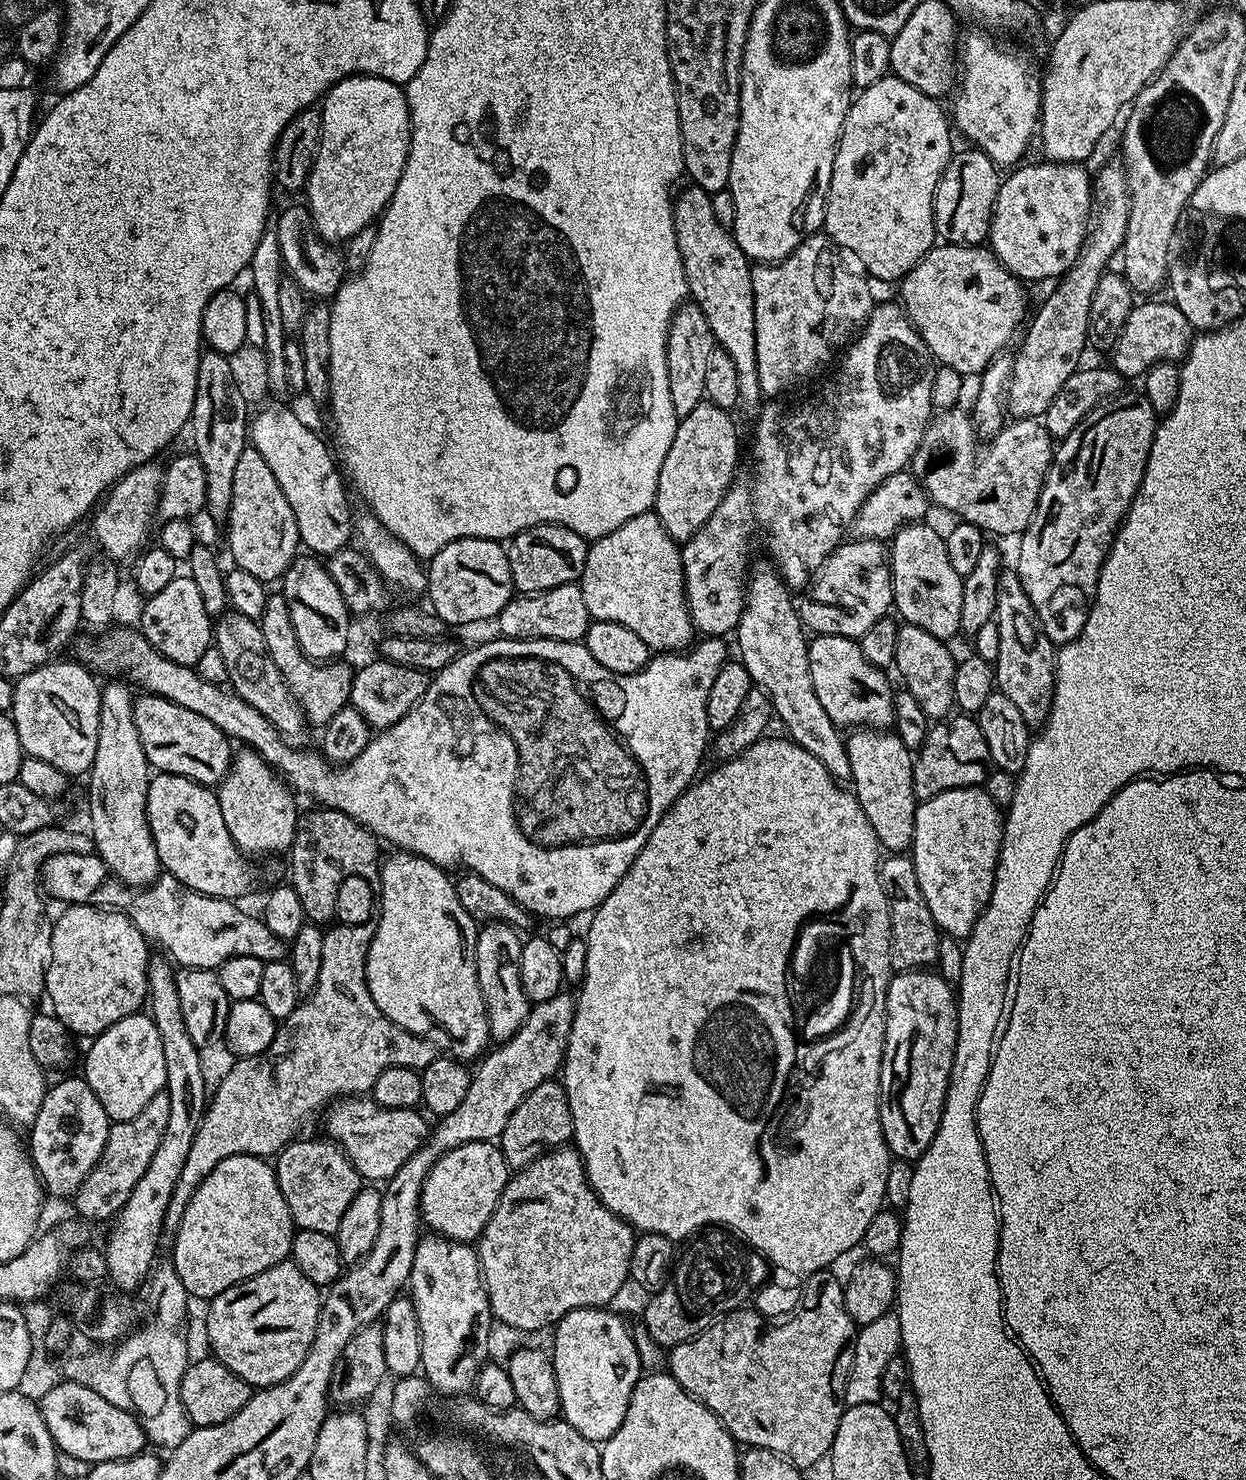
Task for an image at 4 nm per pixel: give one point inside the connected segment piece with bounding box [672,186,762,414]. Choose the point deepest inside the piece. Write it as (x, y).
(719, 274)

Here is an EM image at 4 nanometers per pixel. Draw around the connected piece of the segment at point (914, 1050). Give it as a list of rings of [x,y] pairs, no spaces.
[[[936,970],[896,972],[888,984],[880,1121],[886,1146],[897,1161],[919,1160],[940,1125],[958,1038],[957,999],[954,988]]]

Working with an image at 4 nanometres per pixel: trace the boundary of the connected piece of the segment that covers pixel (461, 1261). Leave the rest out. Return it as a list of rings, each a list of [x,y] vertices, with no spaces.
[[[439,1234],[421,1235],[414,1250],[414,1266],[410,1270],[407,1291],[418,1314],[422,1346],[420,1366],[424,1379],[441,1396],[451,1398],[471,1393],[476,1383],[476,1375],[489,1359],[488,1335],[492,1332],[492,1324],[494,1325],[492,1307],[484,1289],[484,1277],[480,1275],[477,1249],[463,1240],[451,1240]]]

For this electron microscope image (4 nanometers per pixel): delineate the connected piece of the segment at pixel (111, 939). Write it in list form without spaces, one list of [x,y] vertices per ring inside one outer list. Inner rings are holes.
[[[70,904],[53,923],[53,953],[45,973],[44,992],[52,1003],[51,1011],[77,1037],[95,1038],[114,1022],[139,1013],[148,995],[149,941],[123,912],[110,908],[95,908],[89,904]]]

